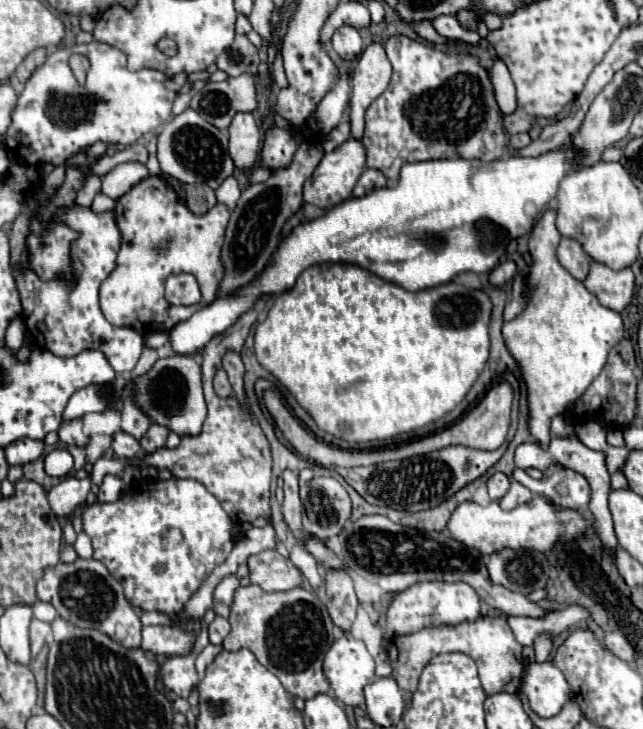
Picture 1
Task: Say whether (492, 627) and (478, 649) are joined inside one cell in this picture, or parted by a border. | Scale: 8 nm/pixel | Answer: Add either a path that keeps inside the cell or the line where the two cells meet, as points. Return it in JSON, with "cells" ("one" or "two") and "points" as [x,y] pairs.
{"cells":"one","points":[[482,637]]}

